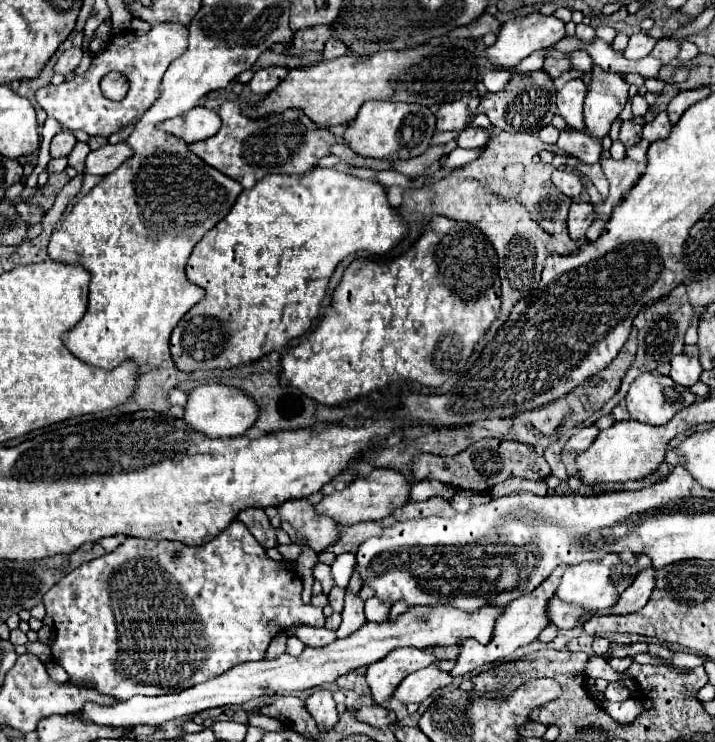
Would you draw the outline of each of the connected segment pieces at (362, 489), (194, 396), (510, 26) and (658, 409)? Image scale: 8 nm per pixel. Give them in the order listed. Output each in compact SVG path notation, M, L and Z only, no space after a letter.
M374 469L372 475L368 477L358 477L354 479L346 489L342 491L334 491L332 495L324 497L318 505L316 505L316 513L320 515L328 515L332 517L338 525L354 525L354 523L362 523L362 521L382 521L386 517L390 517L394 513L394 509L402 507L408 501L408 493L410 493L410 483L408 479L394 469Z
M222 383L200 385L200 387L192 389L188 395L186 413L184 413L184 421L192 429L196 429L208 437L244 435L256 423L256 417L258 417L258 413L256 413L256 403L252 401L252 397L248 397L248 393L244 393L242 389L228 387Z
M538 11L528 13L526 17L512 17L502 25L502 31L496 39L494 45L488 47L486 57L502 67L516 67L524 57L528 57L530 53L538 51L538 49L546 49L554 43L558 43L560 39L566 37L566 29L564 29L564 21L560 21L554 15L542 15Z
M660 373L640 375L626 395L630 417L648 425L668 423L678 411L692 405L694 401L696 395Z

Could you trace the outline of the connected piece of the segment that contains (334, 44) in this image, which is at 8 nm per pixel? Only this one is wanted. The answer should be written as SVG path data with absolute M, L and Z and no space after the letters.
M330 39L328 43L326 43L326 47L324 47L324 53L322 53L323 60L331 60L338 55L348 55L350 53L350 49L342 43L342 41L338 41L338 39Z

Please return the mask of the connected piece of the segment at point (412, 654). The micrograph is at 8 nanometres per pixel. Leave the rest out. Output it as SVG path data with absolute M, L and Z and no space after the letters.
M406 647L406 649L390 651L384 659L372 663L368 667L366 681L368 681L368 687L372 691L374 703L380 705L380 703L388 701L392 697L392 693L396 691L396 687L400 685L400 681L408 673L424 669L432 661L436 661L436 657L434 657L432 651Z

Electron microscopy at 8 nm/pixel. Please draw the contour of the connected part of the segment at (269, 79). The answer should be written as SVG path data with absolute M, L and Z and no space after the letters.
M266 67L266 69L260 69L254 73L252 81L248 83L250 89L258 95L266 95L270 93L272 89L276 89L276 85L288 75L288 69L286 67Z

